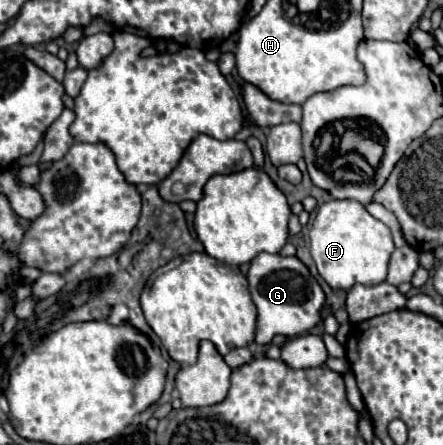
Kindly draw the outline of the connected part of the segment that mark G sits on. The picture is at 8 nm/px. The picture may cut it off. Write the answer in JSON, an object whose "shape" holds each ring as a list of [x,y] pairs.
{"shape":[[[260,253],[252,259],[248,271],[248,289],[258,309],[256,343],[270,343],[274,335],[296,337],[310,331],[320,321],[320,309],[324,305],[324,291],[310,275],[308,267],[298,257]]]}

